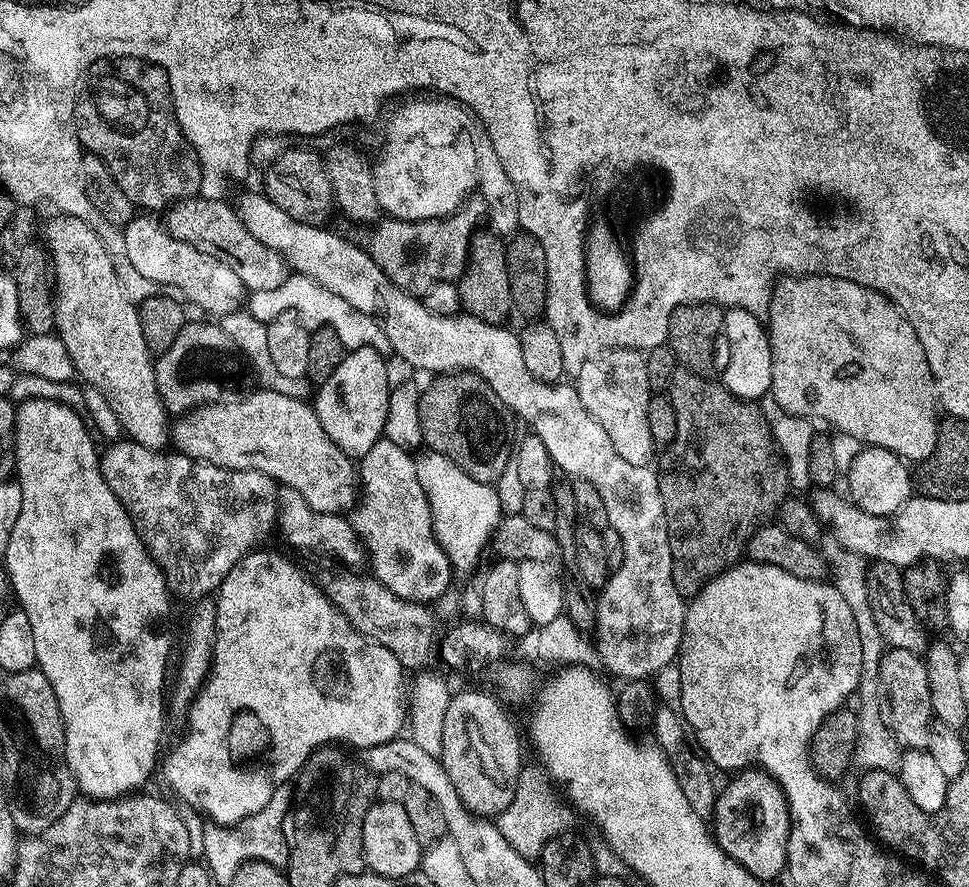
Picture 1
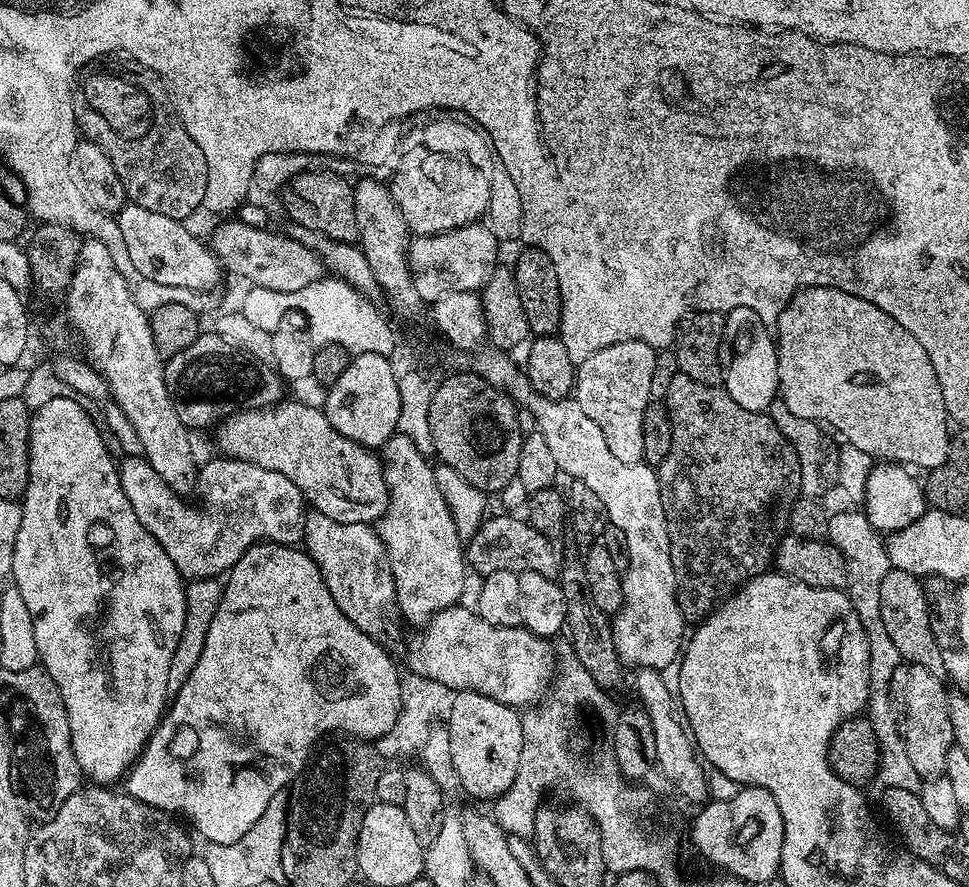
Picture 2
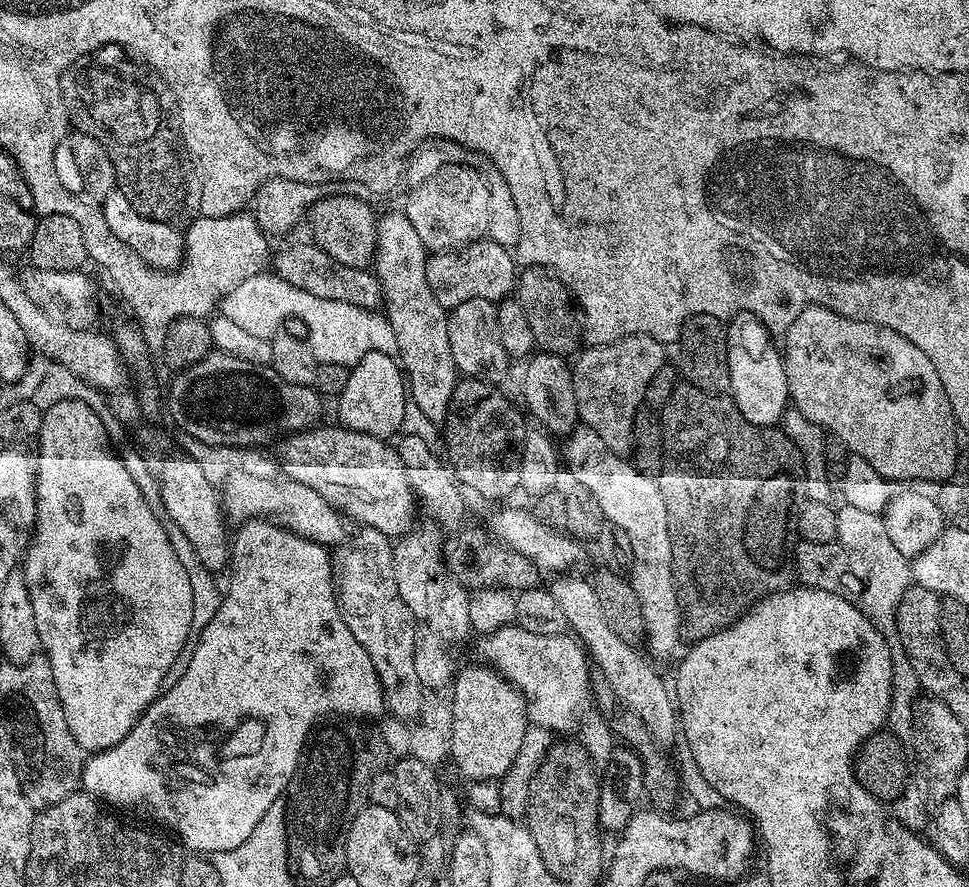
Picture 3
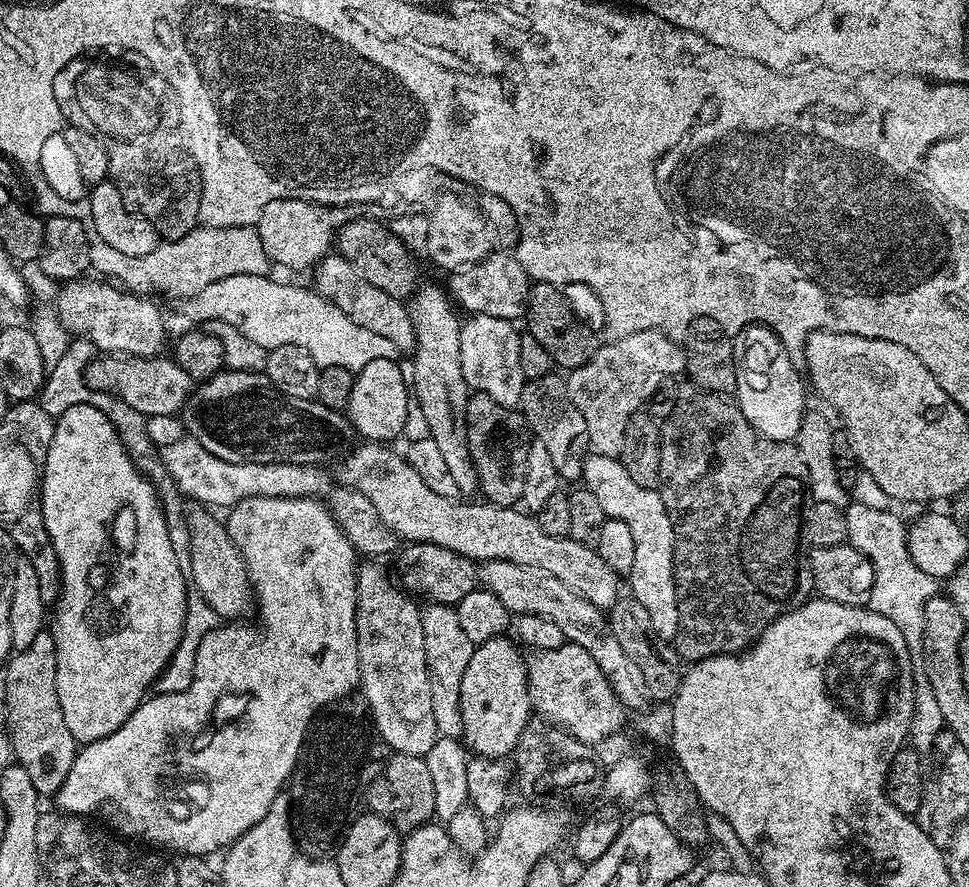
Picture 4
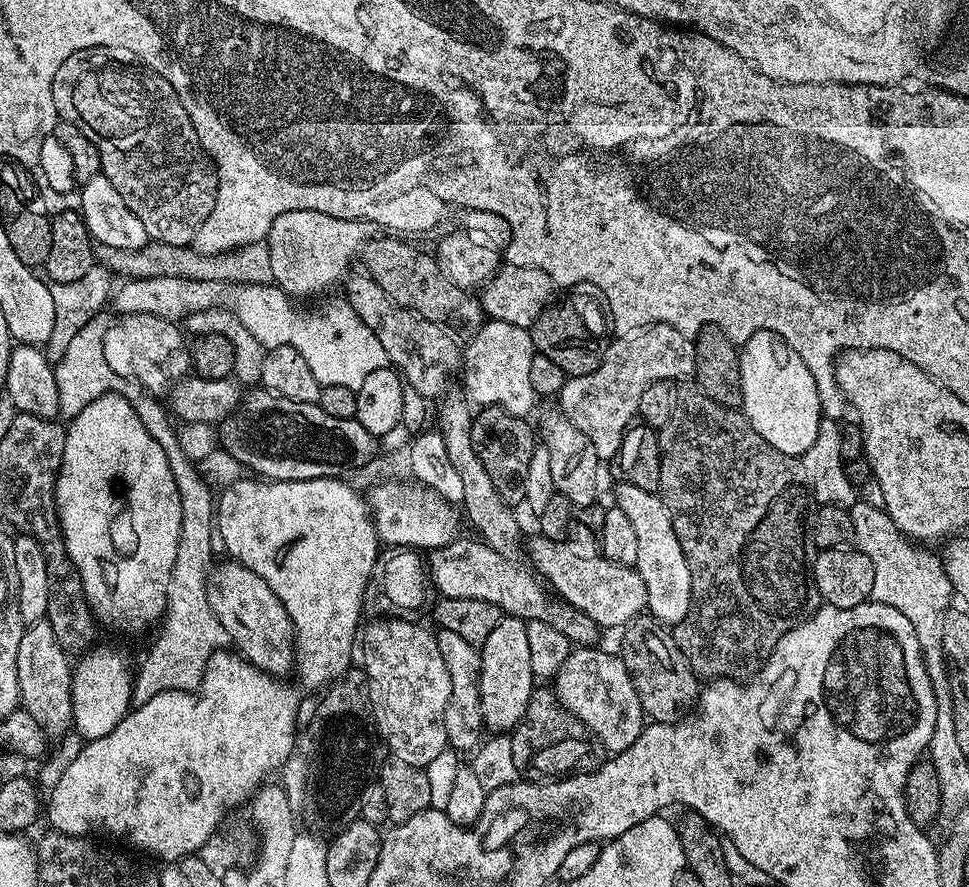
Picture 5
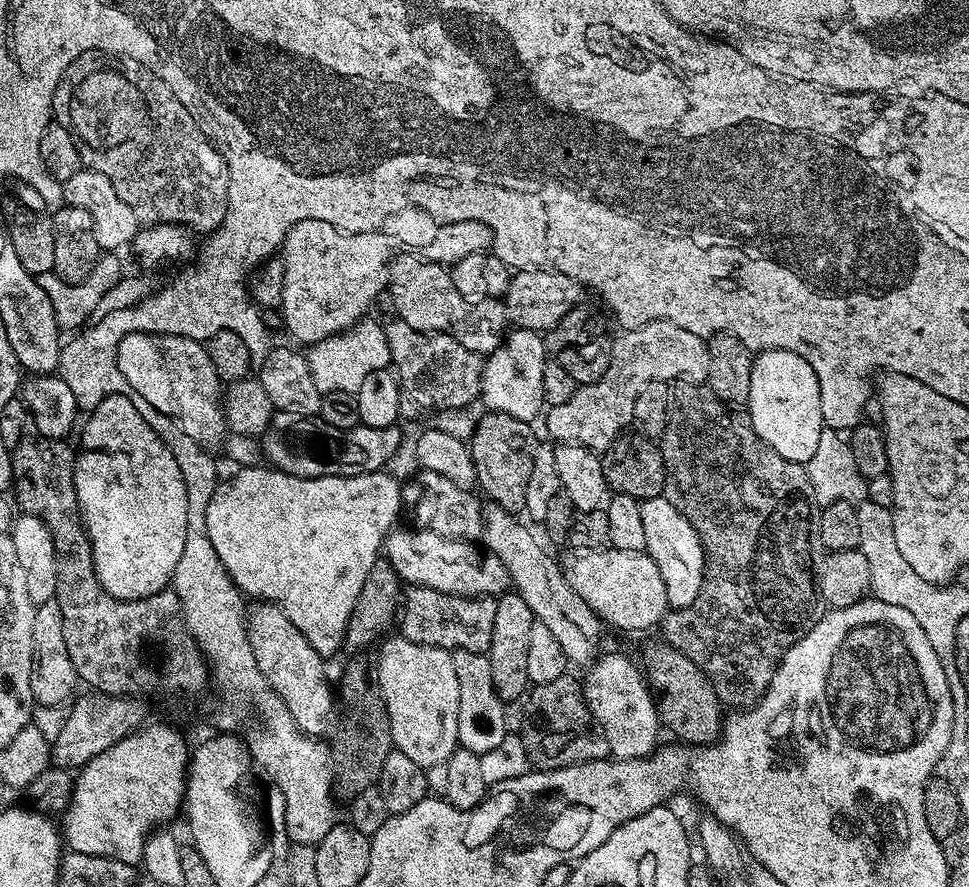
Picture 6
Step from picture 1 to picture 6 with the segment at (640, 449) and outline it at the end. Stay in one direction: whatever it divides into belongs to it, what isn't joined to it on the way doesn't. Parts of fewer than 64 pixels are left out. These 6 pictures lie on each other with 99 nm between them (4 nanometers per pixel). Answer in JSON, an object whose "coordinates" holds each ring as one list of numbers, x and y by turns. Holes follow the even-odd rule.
{"coordinates":[[655,320,621,333,612,341,612,357,606,374,594,382,579,385,569,401,547,409,548,432,553,441,577,444,603,454,621,439,623,432,620,431,633,423,634,402,638,402,642,386,650,386,650,382,676,382,681,378,690,384,707,381,710,354,705,337,690,334,690,330,682,330,682,326,674,326,669,320]]}

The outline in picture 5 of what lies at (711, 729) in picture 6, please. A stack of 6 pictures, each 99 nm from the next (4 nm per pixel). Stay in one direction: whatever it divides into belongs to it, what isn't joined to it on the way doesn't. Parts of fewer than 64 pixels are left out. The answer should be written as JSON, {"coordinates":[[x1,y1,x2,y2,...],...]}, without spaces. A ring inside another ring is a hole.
{"coordinates":[[641,614,625,624,622,635,618,652,634,682,634,690,638,690,638,702,642,702,645,717,658,724,679,720,698,699,698,677,682,650,678,650,671,635,648,614]]}

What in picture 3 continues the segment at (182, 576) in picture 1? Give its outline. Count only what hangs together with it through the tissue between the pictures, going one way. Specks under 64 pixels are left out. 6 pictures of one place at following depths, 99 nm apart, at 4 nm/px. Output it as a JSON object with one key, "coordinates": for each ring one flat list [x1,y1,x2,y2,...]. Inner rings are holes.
{"coordinates":[[244,472,232,475,222,486,222,507,229,521,243,522,270,518,272,523,281,524,286,530,307,540,317,540,325,546,339,546,345,543,345,517,322,494,302,486,297,480,258,478]]}

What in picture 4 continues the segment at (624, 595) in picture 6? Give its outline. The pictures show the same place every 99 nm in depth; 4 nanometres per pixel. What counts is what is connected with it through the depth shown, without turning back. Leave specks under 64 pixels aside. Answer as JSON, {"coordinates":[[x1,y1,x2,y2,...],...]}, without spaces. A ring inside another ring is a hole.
{"coordinates":[[380,442,357,443,343,457,338,480,341,485,366,494,374,510,378,510,378,518,382,518,401,541,437,544,473,562,509,560,522,566,538,566,546,574,566,582,570,590,582,594,582,598,601,610,612,608,621,599,621,573,610,570,596,549,582,546,568,536,546,534,535,515,516,506,499,508,487,502,472,504,476,502,442,498,442,494,430,490,430,486,422,482,418,470,410,466,407,458,388,448,391,447]]}

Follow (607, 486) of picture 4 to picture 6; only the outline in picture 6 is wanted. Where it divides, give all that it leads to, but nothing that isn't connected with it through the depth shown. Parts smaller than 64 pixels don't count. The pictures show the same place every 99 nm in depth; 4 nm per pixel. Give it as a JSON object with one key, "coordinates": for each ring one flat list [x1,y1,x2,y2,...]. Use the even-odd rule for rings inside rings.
{"coordinates":[[663,495,640,501,640,510,642,526,646,529,646,551,648,557,658,566,662,582,666,582,669,609,690,606,690,602,698,598,698,590,702,590,704,581,704,547,700,535]]}

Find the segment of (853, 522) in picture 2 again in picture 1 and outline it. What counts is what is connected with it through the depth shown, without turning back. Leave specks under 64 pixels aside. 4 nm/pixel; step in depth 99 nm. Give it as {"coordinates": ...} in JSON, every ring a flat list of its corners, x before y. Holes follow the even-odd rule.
{"coordinates":[[833,547,832,568,830,564,830,582,842,594,846,606,854,613,854,623,858,626,858,638,862,642,862,678,858,689,858,701,860,708,855,709,858,718,858,738,852,751,852,764,860,767,860,770,883,768,892,770,900,763,901,745,896,743,892,736,892,730,886,719,886,704,880,691,880,679,878,678,878,666,886,645,882,634,878,634,878,626,874,622,874,610,870,606,868,594,868,576,866,564,859,556,853,556,845,552,843,548]]}

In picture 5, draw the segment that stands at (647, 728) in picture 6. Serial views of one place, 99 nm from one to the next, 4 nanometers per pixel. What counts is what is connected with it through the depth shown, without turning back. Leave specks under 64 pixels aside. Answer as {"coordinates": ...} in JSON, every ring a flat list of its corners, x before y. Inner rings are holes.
{"coordinates":[[600,646,573,647,554,677,554,691,561,707,576,716,595,739,597,736,608,754,624,752,634,746,646,726,638,690,634,690,623,659,612,652,603,652]]}

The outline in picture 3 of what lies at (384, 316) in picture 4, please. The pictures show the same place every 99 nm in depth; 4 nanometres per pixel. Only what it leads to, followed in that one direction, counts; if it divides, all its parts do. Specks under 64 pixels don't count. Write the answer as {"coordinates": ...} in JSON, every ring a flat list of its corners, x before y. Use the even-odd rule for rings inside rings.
{"coordinates":[[305,242,296,244,293,248,284,248,275,253,275,275,282,277,290,286,298,286,298,290,306,290,306,294,314,294,314,298,326,298,346,302,350,306,376,310,381,307,384,295,380,289,380,282,368,268,342,266,342,262,334,262,330,254,326,254,315,244]]}

